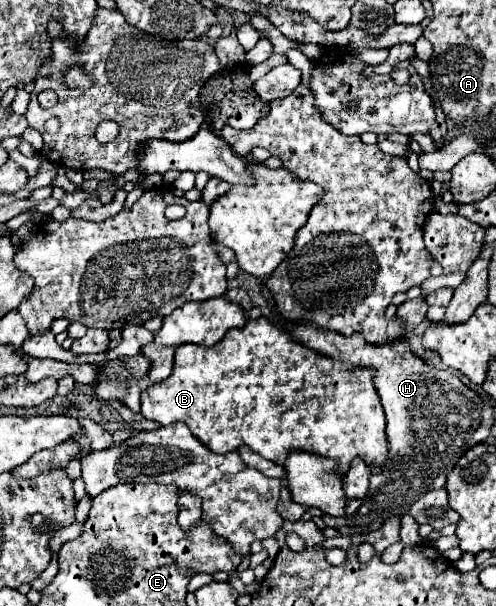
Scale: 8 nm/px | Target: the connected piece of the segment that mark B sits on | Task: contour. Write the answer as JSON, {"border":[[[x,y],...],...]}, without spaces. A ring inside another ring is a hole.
{"border":[[[265,317],[247,321],[243,329],[229,329],[213,347],[193,343],[177,347],[173,373],[141,393],[141,413],[145,419],[159,421],[161,425],[183,421],[213,453],[229,453],[247,445],[261,457],[285,465],[289,453],[307,451],[337,459],[339,473],[345,473],[355,457],[361,457],[367,465],[383,465],[387,461],[385,413],[373,385],[373,371],[369,367],[359,369],[357,365],[337,363],[319,351],[295,343]]]}

